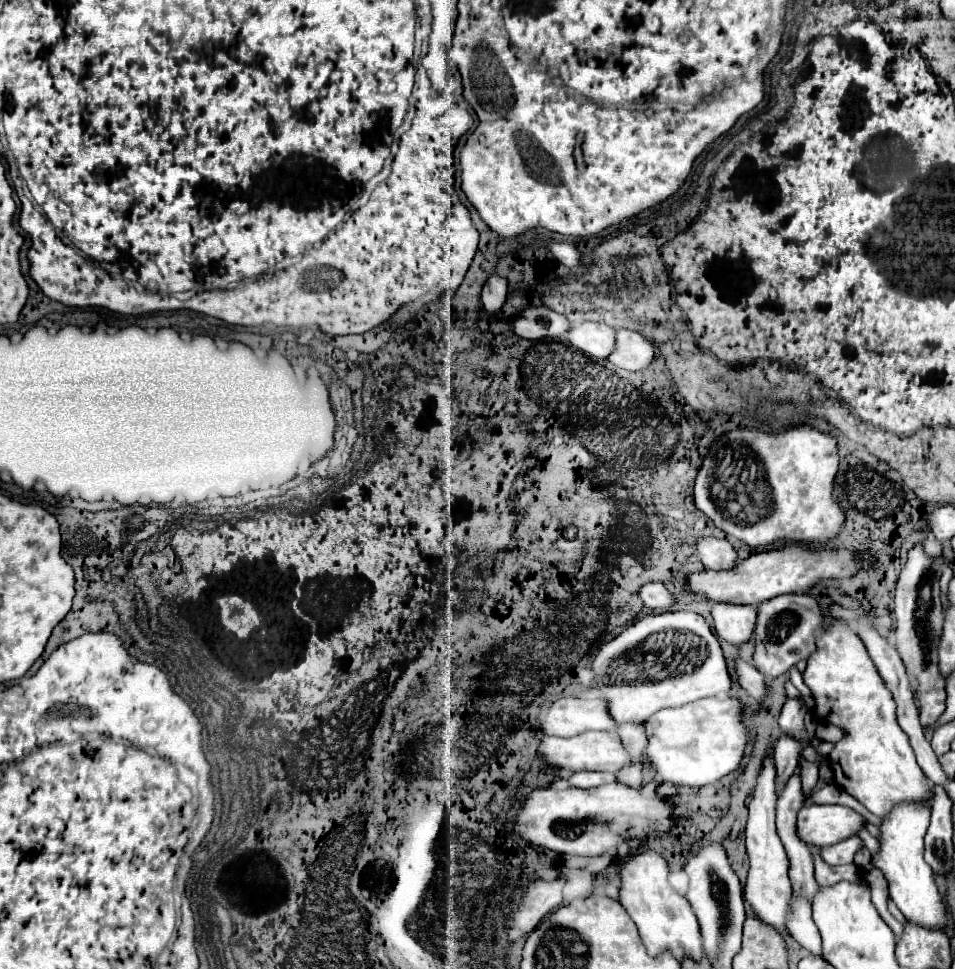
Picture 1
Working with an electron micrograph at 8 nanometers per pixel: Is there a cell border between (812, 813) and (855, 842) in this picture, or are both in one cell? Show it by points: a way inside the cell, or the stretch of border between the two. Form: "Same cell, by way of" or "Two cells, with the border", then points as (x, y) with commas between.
Two cells, with the border (820, 850), (823, 847), (832, 846), (832, 844), (837, 844), (842, 840), (846, 840), (846, 838), (851, 838), (852, 836), (856, 835)

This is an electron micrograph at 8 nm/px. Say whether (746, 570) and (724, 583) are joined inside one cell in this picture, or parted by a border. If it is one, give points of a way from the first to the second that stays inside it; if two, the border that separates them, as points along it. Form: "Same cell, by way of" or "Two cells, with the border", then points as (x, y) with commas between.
Same cell, by way of (735, 579)

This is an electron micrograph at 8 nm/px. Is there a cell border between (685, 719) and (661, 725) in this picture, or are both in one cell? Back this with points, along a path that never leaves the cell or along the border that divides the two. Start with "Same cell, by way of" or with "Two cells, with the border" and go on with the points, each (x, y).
Same cell, by way of (673, 725)

